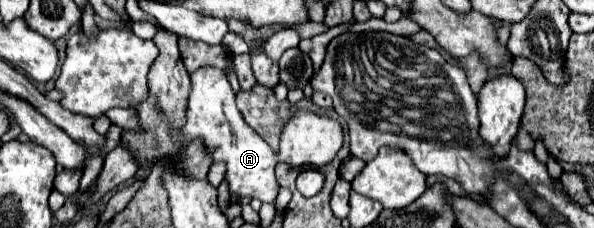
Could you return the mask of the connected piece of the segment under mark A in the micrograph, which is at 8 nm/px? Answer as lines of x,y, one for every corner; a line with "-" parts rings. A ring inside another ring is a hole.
206,66
206,68
198,68
194,72
192,78
192,92
190,92
190,100
188,100
188,112
186,112
186,126
180,130
180,136
178,140
182,142
192,142
194,138
202,138
206,142
206,148
208,148
208,154
212,156
214,162
218,160
224,160
228,170
226,170
226,180
230,184
230,192
232,194
238,194
238,196
250,196
250,198
258,198
260,202
270,202
274,204
276,202
276,196
278,196
278,182
276,182
276,176
274,176
274,166
278,164
276,160
276,154
272,152
272,148
252,130
248,128
248,124
242,120
242,114
238,112
236,108
236,102
234,102
234,90
230,88
230,82
226,78
226,74
220,70
220,68
214,68
214,66

